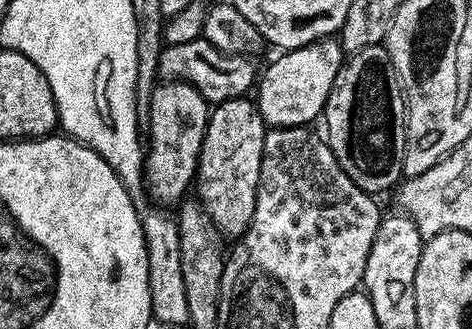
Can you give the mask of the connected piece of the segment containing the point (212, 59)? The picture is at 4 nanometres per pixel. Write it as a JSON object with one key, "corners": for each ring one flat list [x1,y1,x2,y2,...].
{"corners":[[204,38,197,39,196,41,188,41,185,45,172,45,171,47,163,46,162,52,159,57,159,76,166,81,177,81,179,83,190,83,202,94,207,104,217,105,228,101,229,99,240,99,247,94,246,91,255,86,256,71,254,75,253,58,245,55,229,55,216,49]]}

